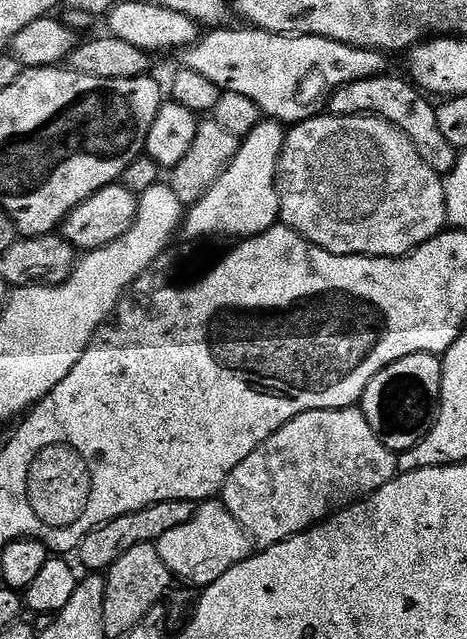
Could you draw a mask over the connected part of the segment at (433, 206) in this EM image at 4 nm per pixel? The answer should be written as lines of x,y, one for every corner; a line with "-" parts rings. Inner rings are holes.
321,114
311,116
300,124
291,125
284,137
284,145
280,151
280,167
278,169
278,187
280,189
279,223
286,228
293,228
302,234
314,246
326,250
331,256
406,256
414,249
420,248
427,240
433,240
440,232
445,231
448,224
446,214
446,198
444,197
444,181
438,173
430,170
426,162
422,162
422,154
414,150
414,142
404,132
398,131
393,124
378,120
375,116
333,116

